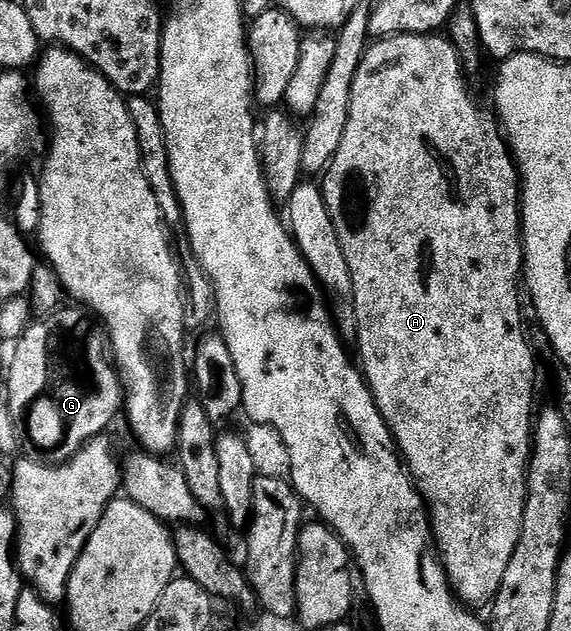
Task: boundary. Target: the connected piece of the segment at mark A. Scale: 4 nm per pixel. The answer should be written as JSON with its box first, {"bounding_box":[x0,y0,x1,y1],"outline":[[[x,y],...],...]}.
{"bounding_box":[322,33,538,607],"outline":[[[402,33],[369,44],[354,79],[346,135],[342,135],[342,147],[338,147],[338,155],[333,159],[332,166],[323,174],[322,188],[326,207],[334,219],[346,263],[352,272],[358,319],[355,340],[360,341],[362,372],[372,390],[378,411],[388,424],[394,444],[406,462],[406,468],[420,496],[424,498],[428,519],[432,523],[432,539],[436,542],[436,551],[440,554],[448,583],[465,605],[477,607],[484,604],[487,606],[496,600],[502,587],[502,578],[506,576],[506,567],[510,567],[510,555],[514,555],[514,547],[522,535],[524,508],[528,498],[528,463],[532,459],[534,440],[532,388],[536,385],[538,361],[532,352],[526,329],[524,333],[524,317],[520,314],[522,289],[518,278],[524,268],[520,170],[516,168],[516,161],[512,158],[512,151],[508,148],[497,118],[489,110],[488,114],[476,106],[464,77],[466,70],[460,53],[447,36]]]}

